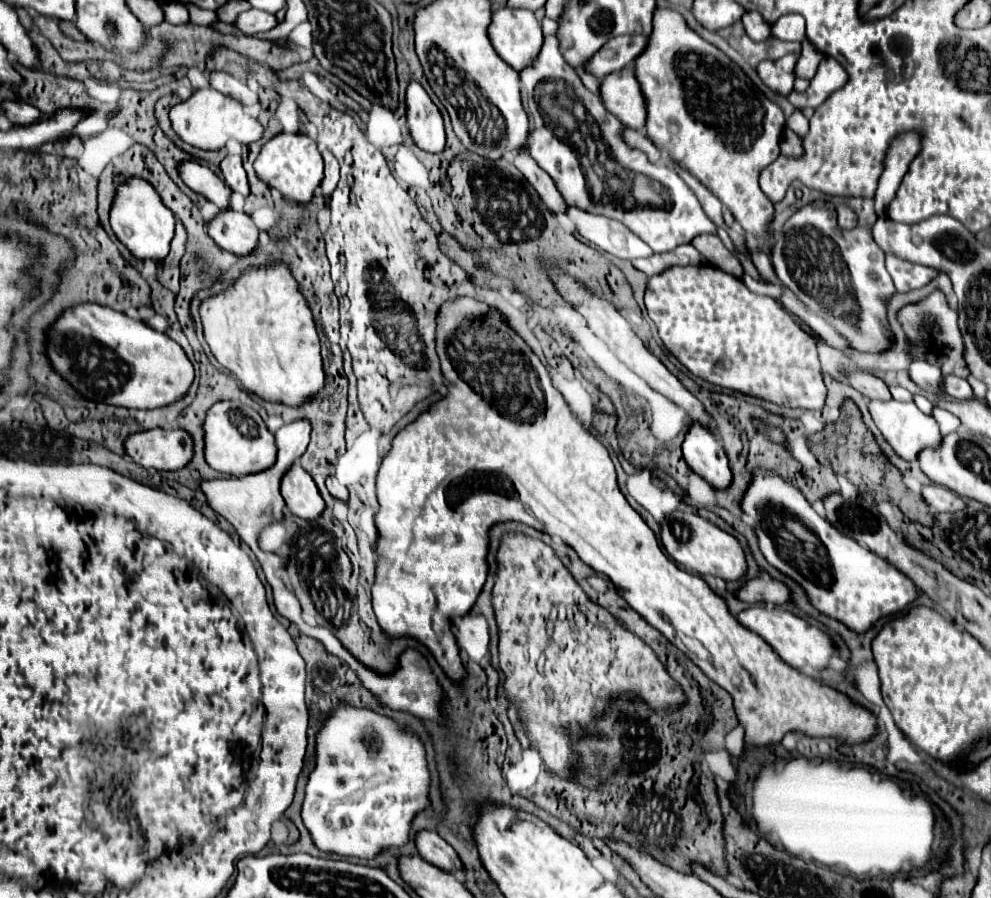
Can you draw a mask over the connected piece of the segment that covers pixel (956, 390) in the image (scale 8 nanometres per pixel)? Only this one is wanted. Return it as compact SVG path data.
M944 376L942 382L940 382L940 388L942 388L942 394L948 396L948 398L968 400L972 396L970 384L962 378L956 378L956 376Z

